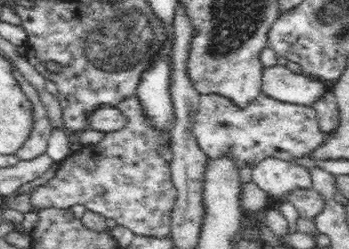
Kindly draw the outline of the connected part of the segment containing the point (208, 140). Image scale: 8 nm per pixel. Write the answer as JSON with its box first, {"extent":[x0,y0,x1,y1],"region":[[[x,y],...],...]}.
{"extent":[193,92,324,168],"region":[[[262,92],[247,108],[237,108],[224,96],[201,94],[199,112],[195,117],[197,122],[193,132],[207,158],[229,153],[239,161],[239,168],[253,166],[268,156],[290,161],[307,157],[308,152],[324,139],[316,112],[311,106],[279,102]]]}

